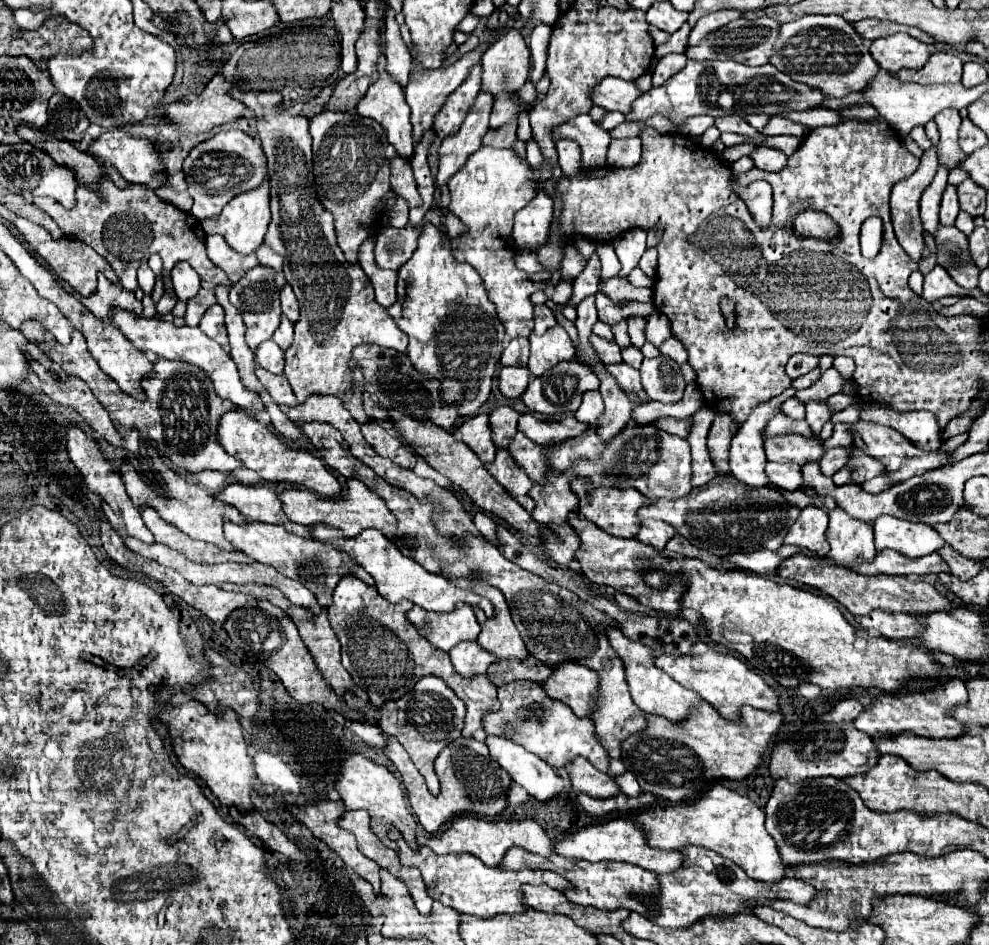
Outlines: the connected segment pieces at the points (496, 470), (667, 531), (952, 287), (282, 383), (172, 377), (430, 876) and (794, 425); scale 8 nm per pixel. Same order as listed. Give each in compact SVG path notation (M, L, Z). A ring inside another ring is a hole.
M498 450L496 460L492 464L486 464L486 470L502 484L502 488L518 500L528 512L534 508L534 500L528 496L528 490L532 488L532 480L516 466L508 450Z
M644 520L636 538L642 544L650 544L656 550L662 552L664 546L666 546L666 542L670 538L674 538L674 534L676 534L676 528L670 526L668 522L662 522L662 520Z
M936 266L926 278L924 278L924 292L922 296L928 302L934 302L942 296L966 296L968 292L962 290L962 286L958 286L950 274L946 270L942 270L940 266Z
M256 368L256 376L262 382L262 386L268 390L268 394L274 398L274 402L284 404L284 406L296 406L298 404L284 374L276 376L276 374L270 374L264 368Z
M158 358L154 362L154 374L142 380L142 390L146 394L144 404L150 424L138 432L158 450L160 456L170 458L174 466L184 468L186 472L208 468L230 474L240 466L240 462L226 454L224 448L216 442L216 430L222 414L234 410L236 406L230 400L218 398L214 384L204 370L198 370L198 366L190 366L188 362Z
M392 830L388 838L396 840L398 844L398 856L404 866L414 866L422 872L424 884L428 888L428 894L434 900L440 900L444 906L450 906L458 912L464 914L474 914L478 918L492 918L496 914L518 914L526 908L522 902L522 890L520 886L524 882L540 882L542 876L548 876L546 872L538 870L520 870L520 872L508 872L508 870L498 870L498 868L488 868L486 864L480 862L480 858L472 854L446 854L438 856L426 846L418 846L418 850L412 850L402 834L398 830Z
M776 414L766 432L764 432L764 438L770 438L770 436L776 436L776 434L802 434L806 438L814 438L816 434L806 426L806 420L792 420L784 414Z

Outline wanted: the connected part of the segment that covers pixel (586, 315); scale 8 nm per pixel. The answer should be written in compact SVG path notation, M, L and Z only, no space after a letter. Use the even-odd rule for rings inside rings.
M586 296L578 306L576 306L577 318L576 328L580 334L580 352L582 356L590 358L592 364L598 360L598 356L594 354L592 346L588 344L588 338L592 334L592 326L598 322L598 310L596 310L596 296Z

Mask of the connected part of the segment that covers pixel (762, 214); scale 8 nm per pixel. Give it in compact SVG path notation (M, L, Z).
M752 182L748 186L734 186L734 192L754 210L754 220L760 226L770 226L772 218L772 188L768 182Z

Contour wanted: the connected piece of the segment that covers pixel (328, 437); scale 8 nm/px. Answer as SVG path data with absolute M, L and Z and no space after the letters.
M306 422L300 426L302 434L310 438L312 446L322 454L326 464L332 470L338 470L344 478L358 478L362 480L370 490L374 490L390 508L390 512L398 520L396 536L392 538L394 546L402 550L402 554L414 558L418 564L422 564L426 570L434 574L442 574L446 578L480 578L504 592L506 602L512 612L512 620L528 648L528 652L538 658L540 662L546 662L548 666L556 666L562 662L576 662L582 664L598 674L598 710L590 714L590 720L594 722L596 738L606 746L610 758L620 758L620 742L640 732L646 726L644 712L632 702L626 678L624 678L624 666L622 660L612 650L608 638L606 638L606 626L614 626L616 622L608 618L604 612L596 610L588 602L582 602L574 592L564 590L556 584L546 582L544 578L538 578L532 572L522 570L514 562L506 560L500 550L486 542L484 538L470 536L464 544L452 542L450 538L444 538L436 532L436 526L432 522L432 504L430 502L418 502L410 492L390 486L380 476L376 476L368 466L358 462L358 458L350 456L348 448L344 446L342 434L326 422Z

